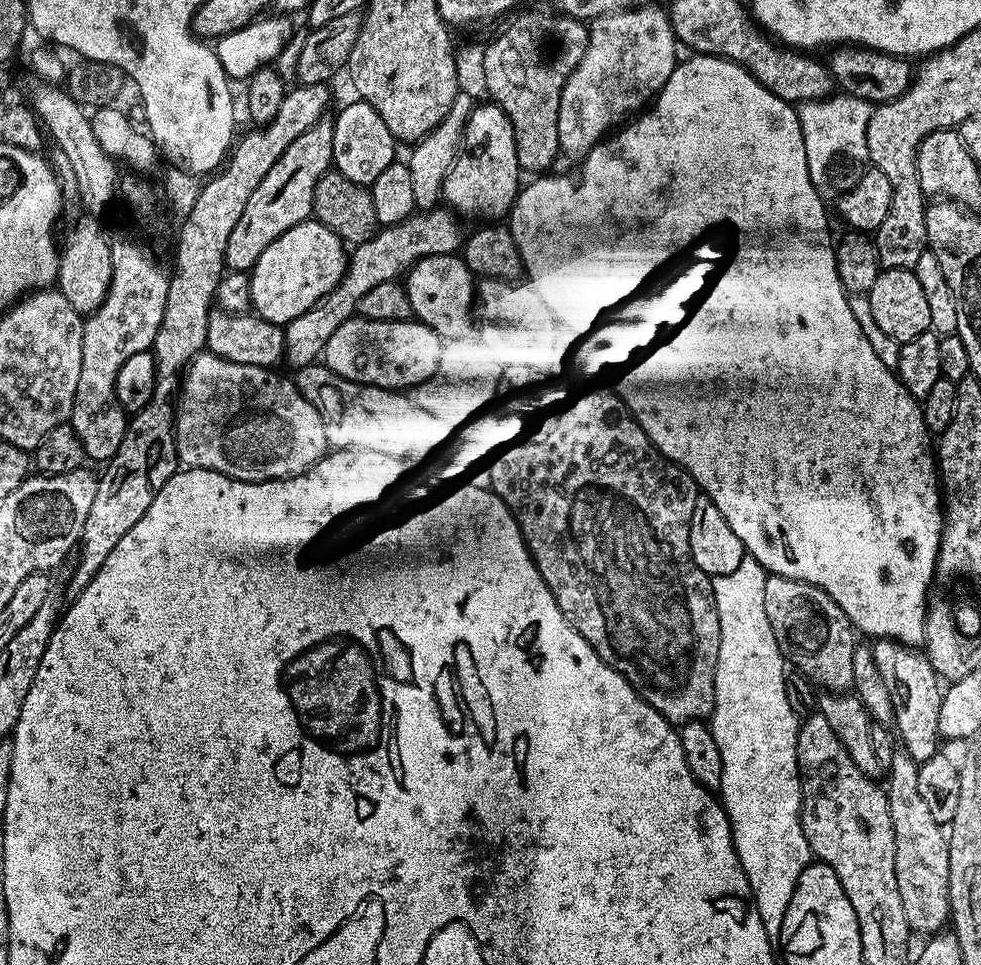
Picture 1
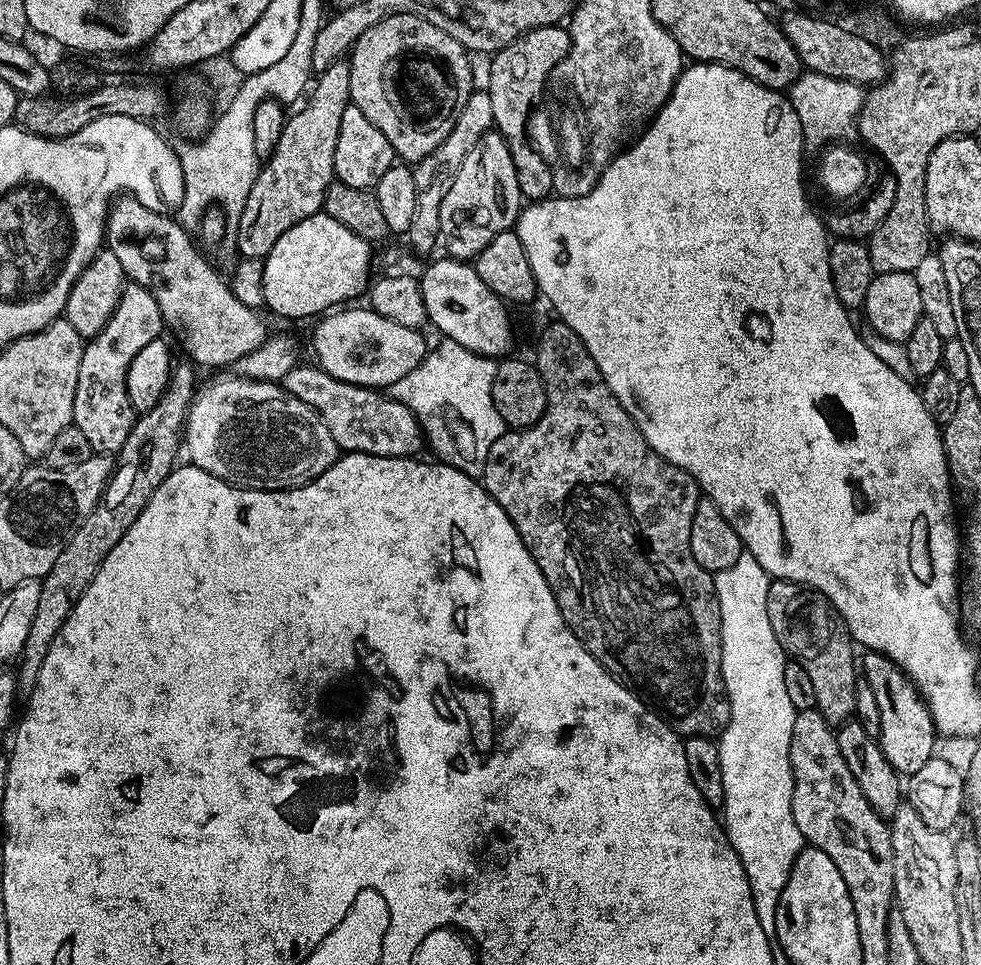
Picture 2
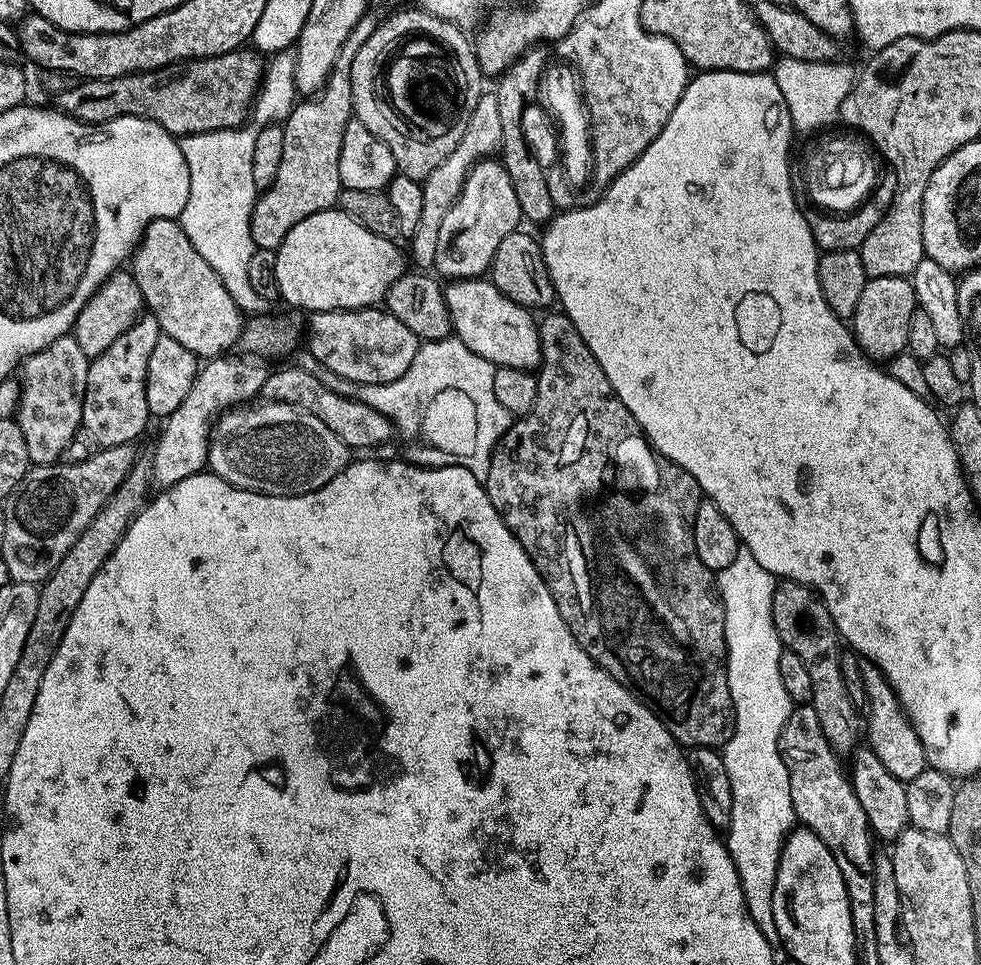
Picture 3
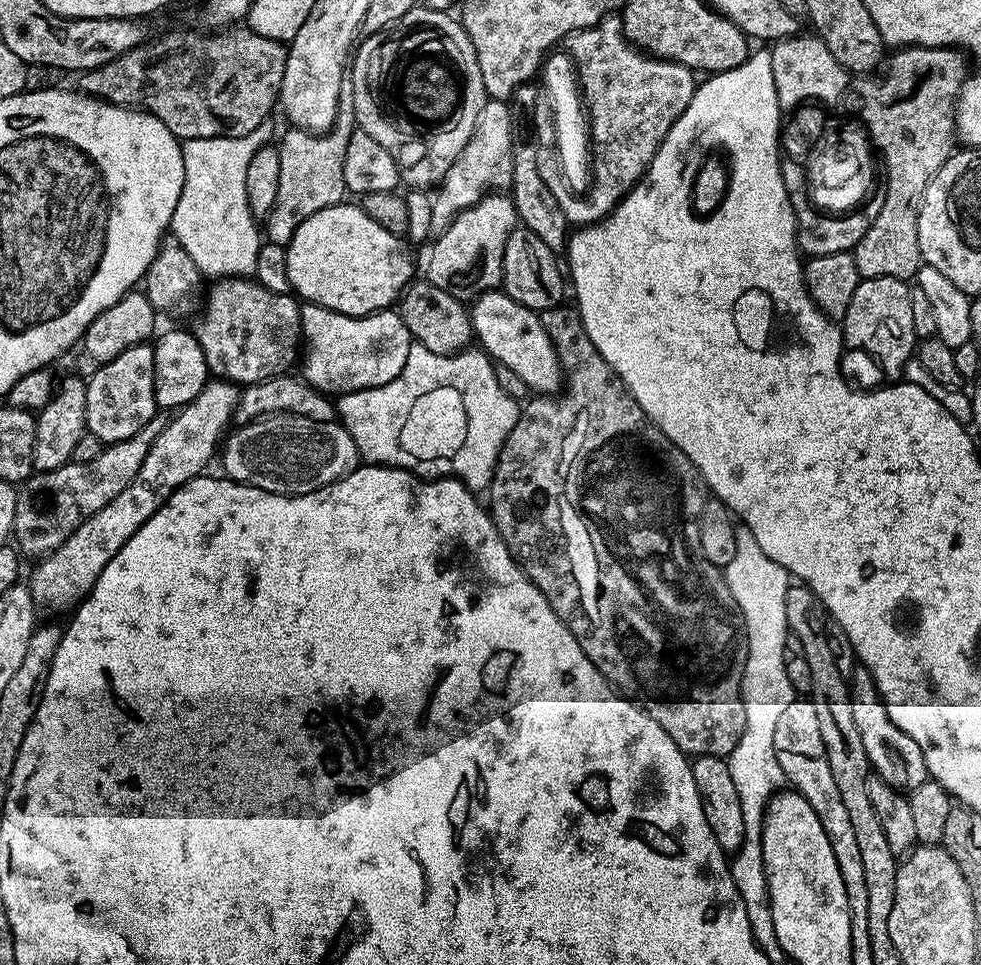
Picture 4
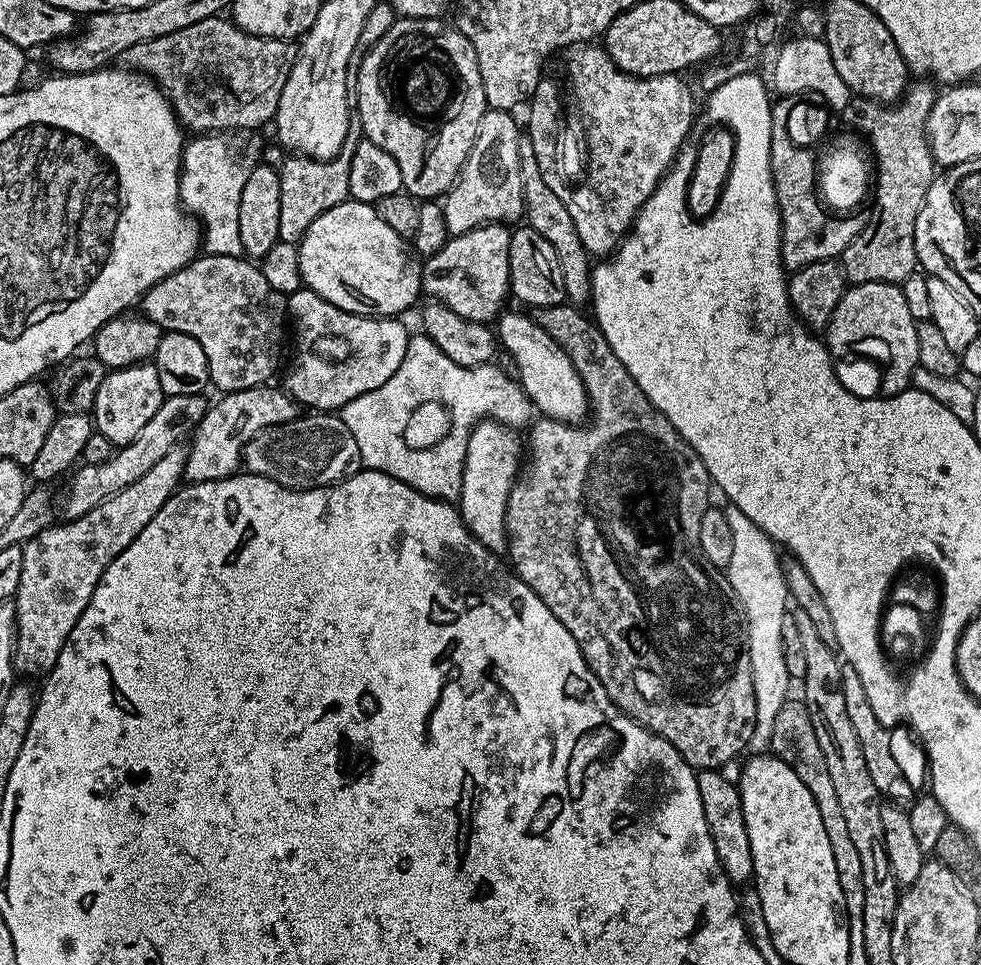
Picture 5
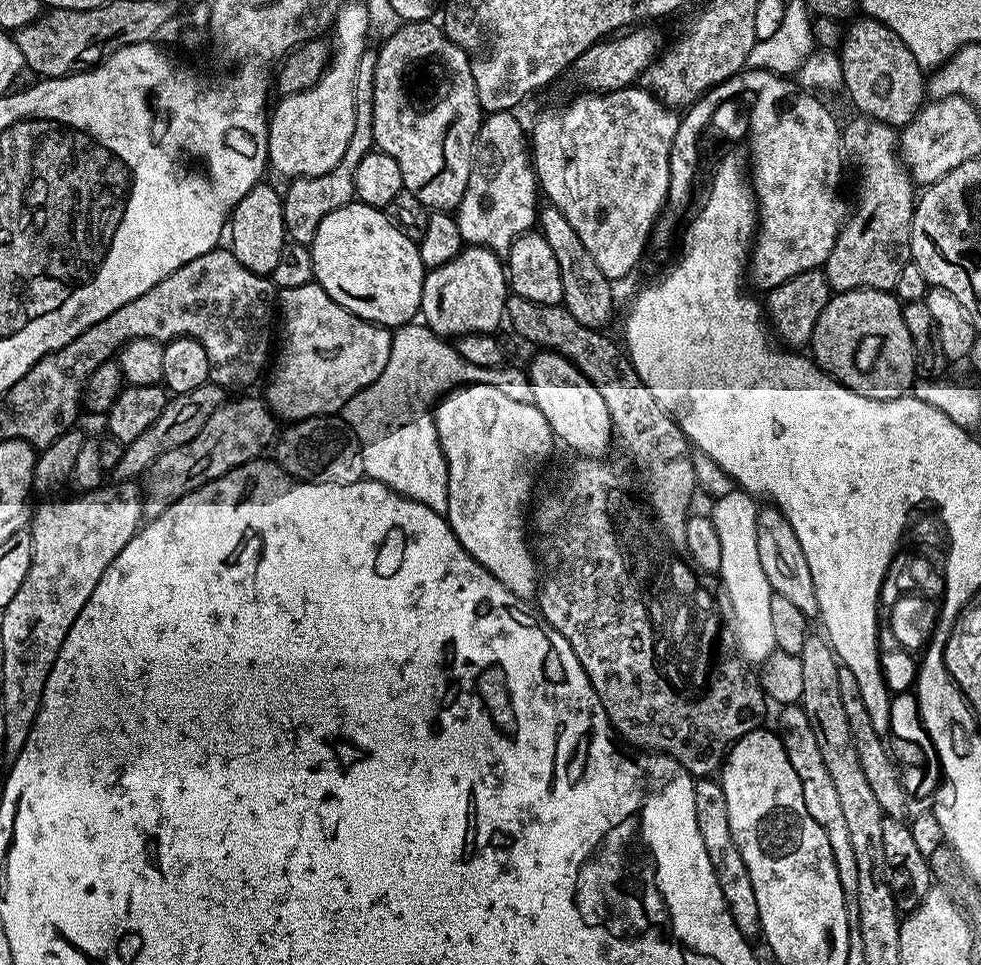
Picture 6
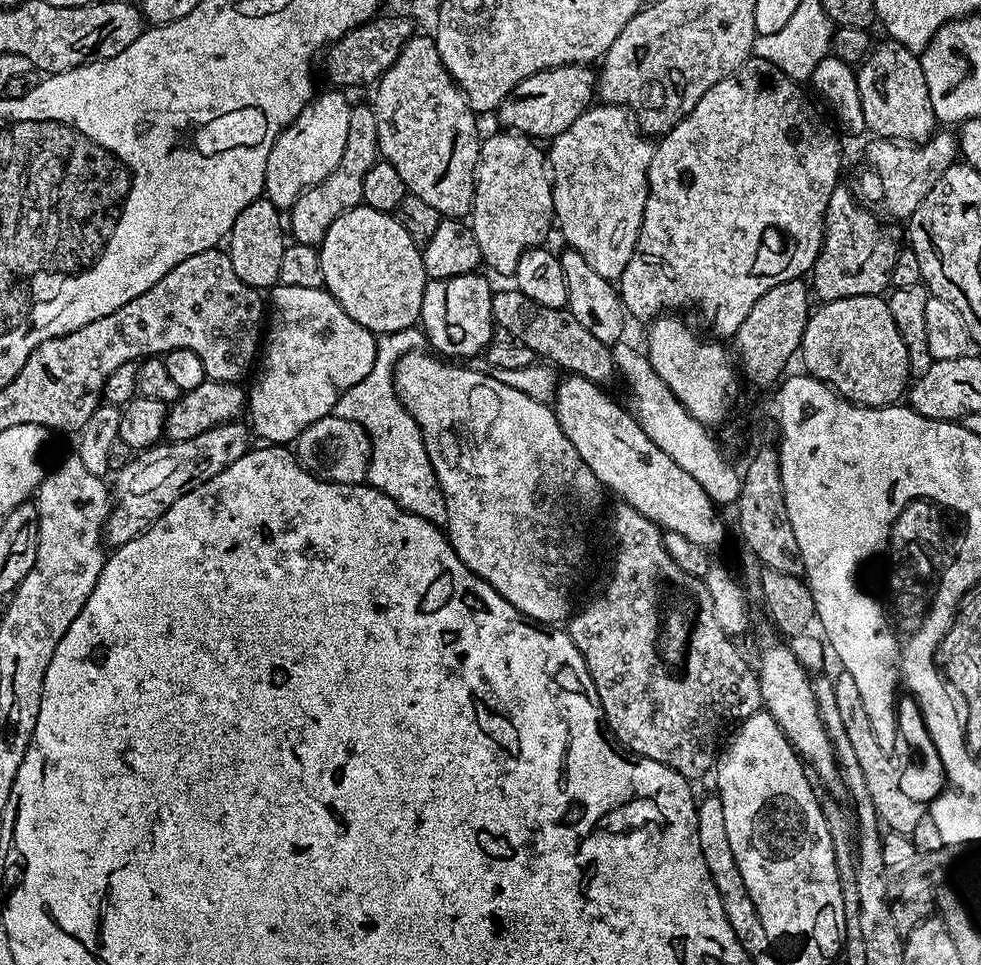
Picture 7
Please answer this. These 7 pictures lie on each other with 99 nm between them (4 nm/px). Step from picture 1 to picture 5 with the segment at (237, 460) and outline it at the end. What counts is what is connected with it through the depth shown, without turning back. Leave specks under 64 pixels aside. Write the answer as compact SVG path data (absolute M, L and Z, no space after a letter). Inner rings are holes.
M300 414L296 419L285 424L263 428L258 434L254 434L254 438L250 438L250 442L246 442L242 464L254 475L270 478L293 490L325 488L327 484L339 484L341 480L348 479L362 468L358 442L354 442L354 434L346 430L346 422L336 414Z

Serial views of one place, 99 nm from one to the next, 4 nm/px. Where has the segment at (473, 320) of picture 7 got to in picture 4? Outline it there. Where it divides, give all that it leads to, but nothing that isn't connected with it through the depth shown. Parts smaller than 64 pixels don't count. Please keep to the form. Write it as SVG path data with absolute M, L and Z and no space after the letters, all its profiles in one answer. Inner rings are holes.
M489 194L474 206L458 214L445 232L435 237L436 245L428 256L426 278L434 286L446 290L451 296L468 302L483 292L501 287L502 254L506 238L518 226L516 207L508 194Z

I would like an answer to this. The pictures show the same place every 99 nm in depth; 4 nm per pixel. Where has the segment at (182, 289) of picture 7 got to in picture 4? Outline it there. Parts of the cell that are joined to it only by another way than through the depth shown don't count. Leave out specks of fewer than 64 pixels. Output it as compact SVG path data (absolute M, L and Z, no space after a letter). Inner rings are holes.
M220 278L215 281L216 284L208 292L208 301L204 304L204 313L196 320L196 328L194 334L198 338L198 342L202 346L202 350L206 354L206 362L208 363L208 371L213 377L222 380L231 380L237 386L247 386L249 384L257 384L263 380L269 380L272 376L283 376L289 371L288 368L292 363L297 363L298 349L302 344L302 333L300 331L300 306L301 301L295 295L285 294L282 292L271 292L266 290L261 284L257 284L252 278Z

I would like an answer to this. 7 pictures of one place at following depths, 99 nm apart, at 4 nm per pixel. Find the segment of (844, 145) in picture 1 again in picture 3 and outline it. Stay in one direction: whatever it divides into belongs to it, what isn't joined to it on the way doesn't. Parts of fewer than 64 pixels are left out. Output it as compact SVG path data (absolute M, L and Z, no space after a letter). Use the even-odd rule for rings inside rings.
M780 56L775 61L774 75L778 90L782 90L782 98L790 110L792 126L797 133L816 132L827 124L837 123L842 102L846 102L846 94L850 94L858 75L855 67L852 69L850 65L840 63L836 60L808 62L789 56Z

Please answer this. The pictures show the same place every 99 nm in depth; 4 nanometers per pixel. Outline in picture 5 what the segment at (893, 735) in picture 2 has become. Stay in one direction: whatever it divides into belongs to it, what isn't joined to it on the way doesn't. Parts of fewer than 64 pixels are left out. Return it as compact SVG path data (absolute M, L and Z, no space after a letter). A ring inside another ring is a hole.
M847 662L841 663L842 670L842 695L846 701L846 714L854 730L858 734L858 742L862 742L862 754L866 754L866 766L870 770L870 778L874 778L874 786L878 786L881 797L885 801L901 806L911 806L918 795L916 784L912 781L910 773L904 769L902 761L896 757L896 748L892 745L893 729L882 726L878 717L874 715L874 709L866 698L866 689L862 687L862 678Z

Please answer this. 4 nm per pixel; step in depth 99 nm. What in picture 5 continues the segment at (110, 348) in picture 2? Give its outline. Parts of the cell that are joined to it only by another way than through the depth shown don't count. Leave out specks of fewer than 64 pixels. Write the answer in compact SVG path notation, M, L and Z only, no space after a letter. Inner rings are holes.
M145 362L125 368L113 368L107 373L105 380L98 388L97 396L93 398L90 419L95 431L108 438L113 445L132 444L135 436L146 427L146 422L154 418L164 398L162 382L158 382L158 370L155 363Z

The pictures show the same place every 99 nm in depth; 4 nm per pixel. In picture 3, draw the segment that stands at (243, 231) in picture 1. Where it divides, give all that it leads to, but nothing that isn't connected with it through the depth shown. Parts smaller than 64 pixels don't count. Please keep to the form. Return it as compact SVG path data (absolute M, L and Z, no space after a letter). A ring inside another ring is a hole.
M365 14L360 19L358 26L350 30L350 38L346 38L342 50L338 50L338 58L324 87L315 98L301 99L284 121L282 162L278 165L278 175L270 187L257 195L250 218L250 234L257 248L279 248L286 234L290 234L302 218L310 218L310 214L318 214L339 201L342 185L338 174L338 154L342 154L342 134L346 134L346 126L354 118L354 57L358 50L362 50L366 38L374 34L377 23L377 17L372 17L372 14Z

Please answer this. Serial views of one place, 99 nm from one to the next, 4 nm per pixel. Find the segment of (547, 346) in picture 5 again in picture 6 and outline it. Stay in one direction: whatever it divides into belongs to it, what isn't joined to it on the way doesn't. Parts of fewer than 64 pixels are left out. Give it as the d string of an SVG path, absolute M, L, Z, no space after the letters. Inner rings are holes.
M540 350L535 353L532 365L527 365L528 381L534 390L534 404L542 410L542 418L550 422L550 430L557 441L569 444L584 458L600 458L611 444L614 444L614 429L610 410L602 402L602 394L580 370L559 352Z

